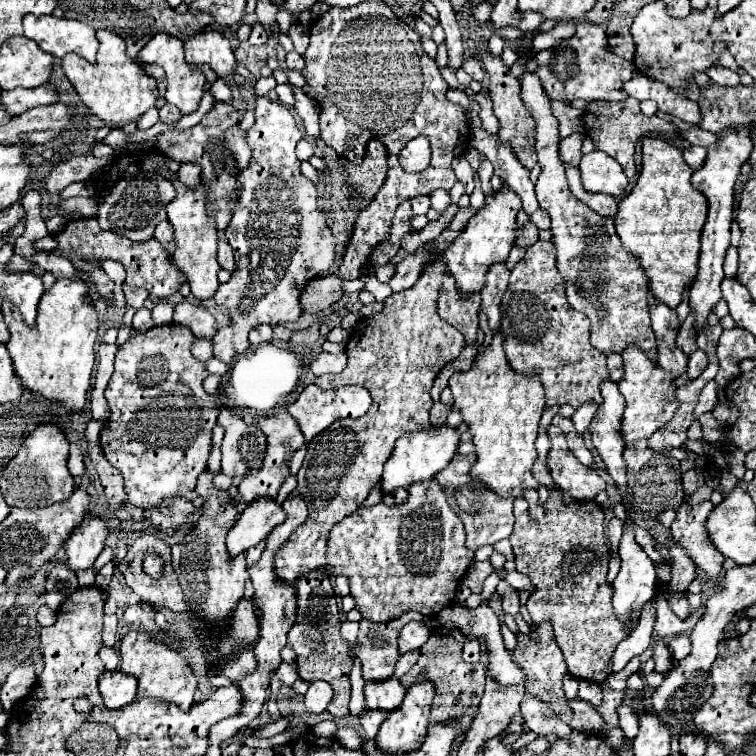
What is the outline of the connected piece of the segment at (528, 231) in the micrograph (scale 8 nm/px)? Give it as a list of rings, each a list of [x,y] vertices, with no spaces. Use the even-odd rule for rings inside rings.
[[[525,211],[517,213],[517,239],[515,239],[515,247],[527,247],[533,245],[537,241],[537,227],[529,223],[529,215]]]

